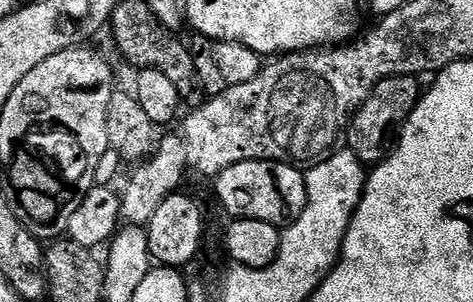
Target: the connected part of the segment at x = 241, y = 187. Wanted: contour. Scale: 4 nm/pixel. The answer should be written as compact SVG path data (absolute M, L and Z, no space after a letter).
M248 160L235 166L227 166L216 178L217 200L230 212L230 217L239 220L258 220L278 226L288 226L303 214L309 199L305 185L305 172L296 164L284 164L278 160Z

